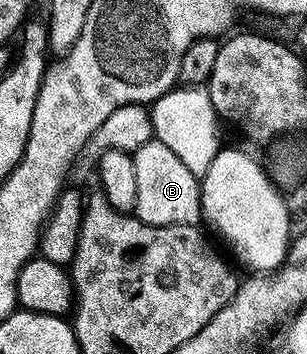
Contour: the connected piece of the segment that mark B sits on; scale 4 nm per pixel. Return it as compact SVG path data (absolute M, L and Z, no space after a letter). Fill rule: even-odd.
M152 138L133 152L137 198L135 216L152 226L198 225L202 219L200 179L166 144Z

